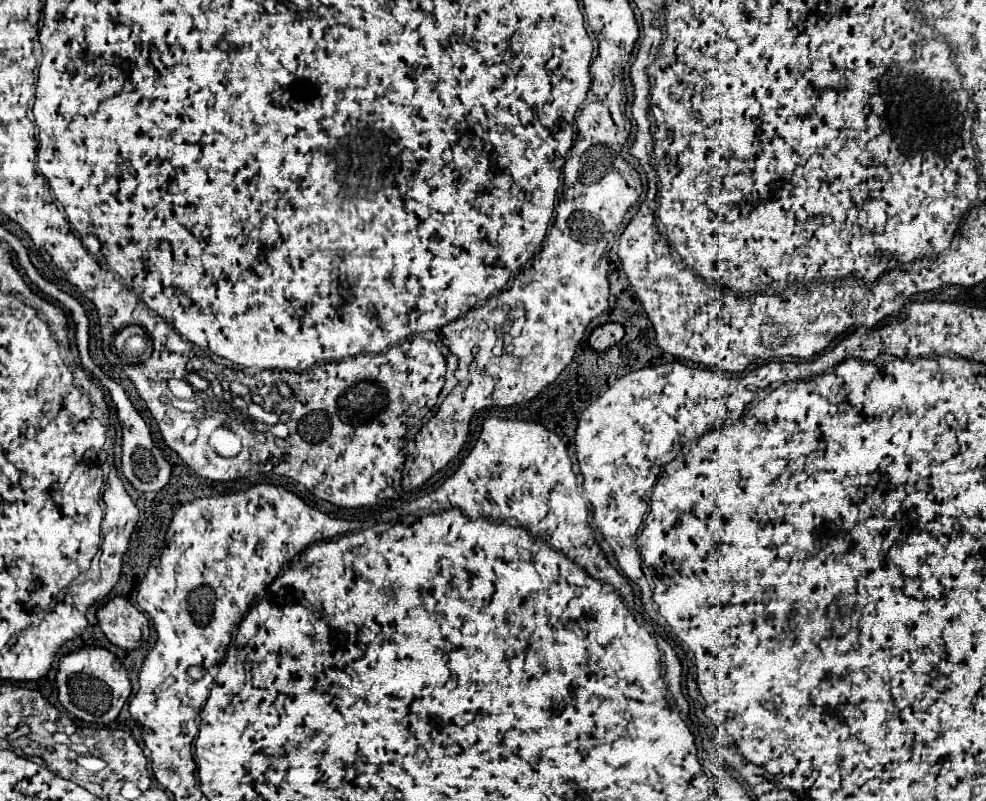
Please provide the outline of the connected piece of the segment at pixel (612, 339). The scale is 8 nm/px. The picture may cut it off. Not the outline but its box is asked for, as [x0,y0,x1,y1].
[589,323,623,353]

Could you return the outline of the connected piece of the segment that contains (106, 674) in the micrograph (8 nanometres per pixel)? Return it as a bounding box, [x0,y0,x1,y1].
[57,647,131,725]

